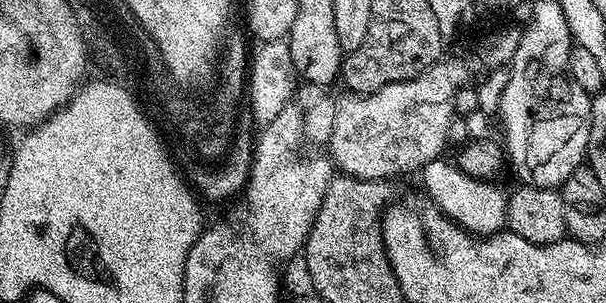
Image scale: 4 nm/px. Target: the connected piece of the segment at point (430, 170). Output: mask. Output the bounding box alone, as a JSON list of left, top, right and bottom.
[419,158,507,237]

